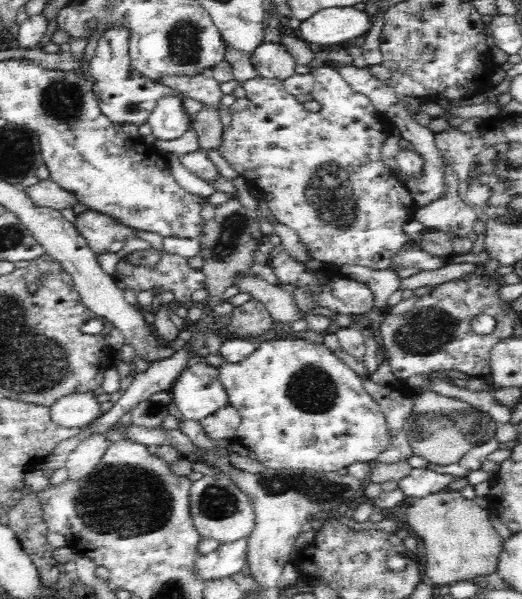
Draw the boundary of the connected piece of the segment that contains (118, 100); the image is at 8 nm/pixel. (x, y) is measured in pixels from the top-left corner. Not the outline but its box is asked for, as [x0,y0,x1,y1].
[89,25,181,126]

